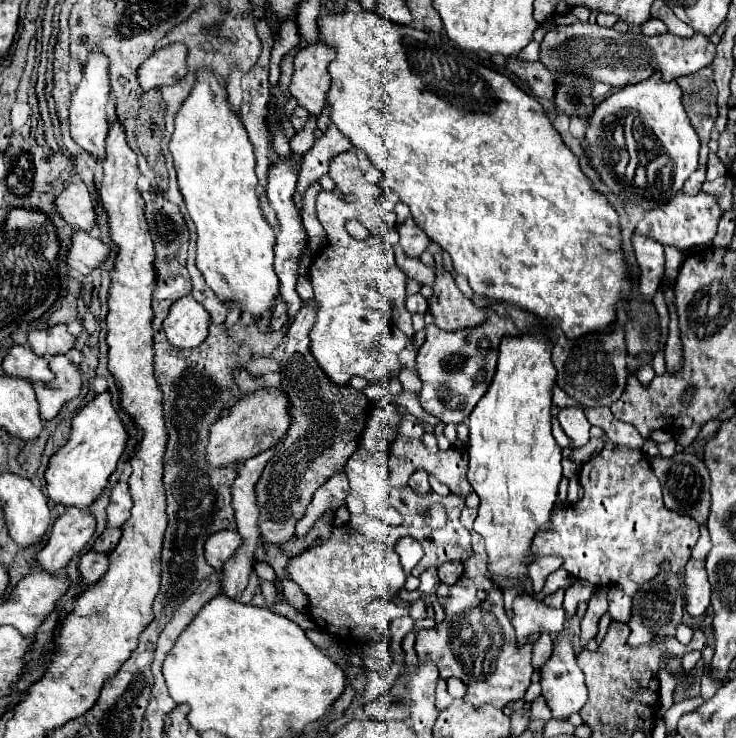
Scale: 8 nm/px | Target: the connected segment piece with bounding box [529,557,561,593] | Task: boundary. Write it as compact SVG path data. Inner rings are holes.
M541 557L533 565L529 565L529 577L533 579L535 593L539 593L543 589L547 575L557 571L559 567L561 567L561 559L557 559L557 557Z

